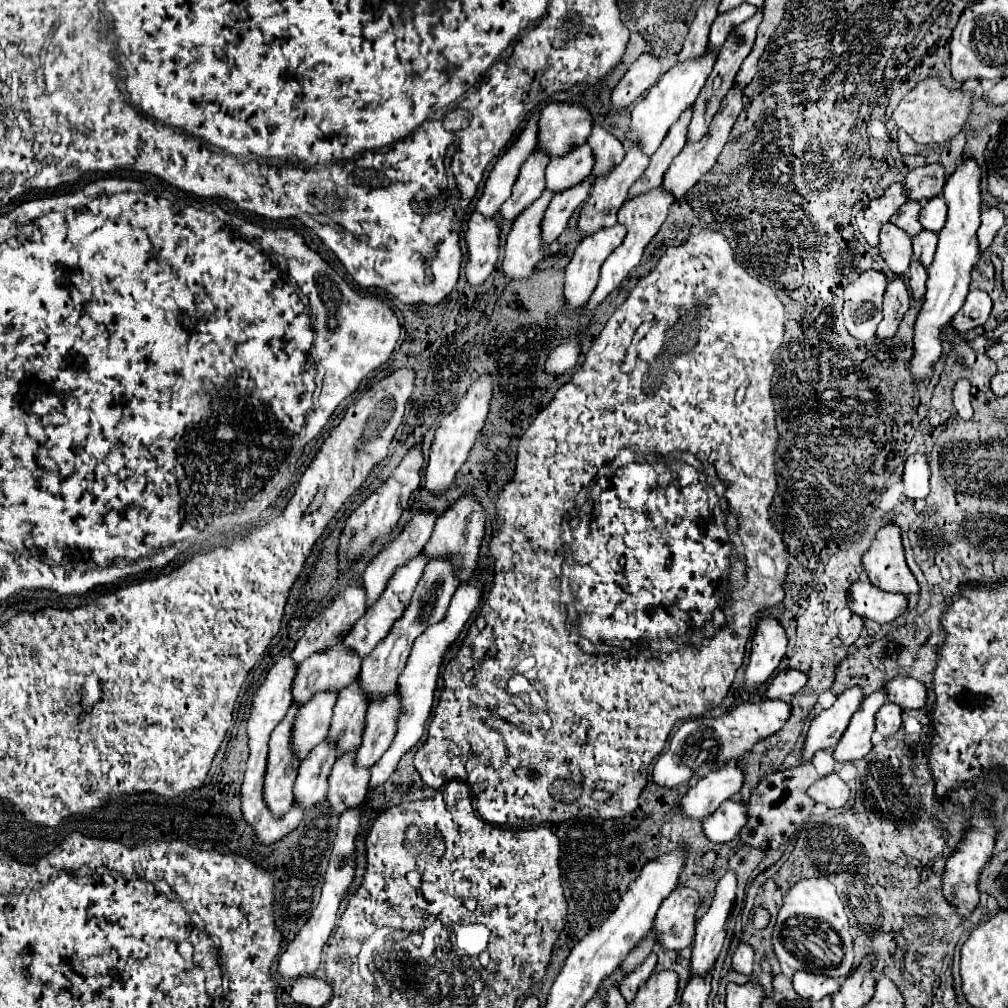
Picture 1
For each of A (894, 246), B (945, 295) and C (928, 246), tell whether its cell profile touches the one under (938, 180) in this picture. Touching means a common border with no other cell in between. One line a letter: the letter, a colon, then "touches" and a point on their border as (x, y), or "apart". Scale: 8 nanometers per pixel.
A: apart
B: touches (943, 186)
C: apart

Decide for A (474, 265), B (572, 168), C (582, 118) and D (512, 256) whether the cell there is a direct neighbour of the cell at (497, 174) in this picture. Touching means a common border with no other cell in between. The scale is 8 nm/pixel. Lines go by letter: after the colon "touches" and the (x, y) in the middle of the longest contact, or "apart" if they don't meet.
A: touches (485, 216)
B: apart
C: touches (537, 130)
D: apart

